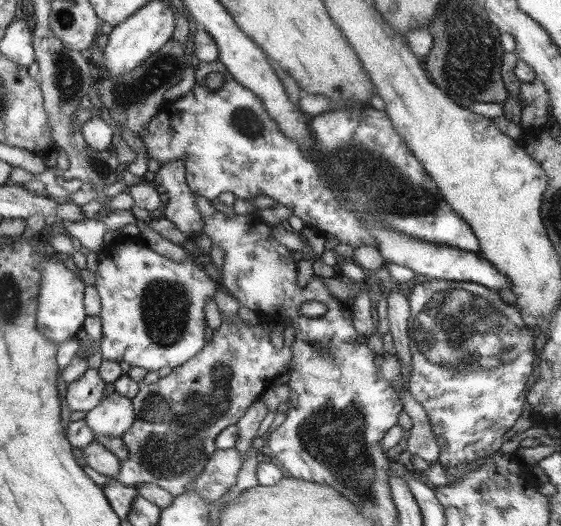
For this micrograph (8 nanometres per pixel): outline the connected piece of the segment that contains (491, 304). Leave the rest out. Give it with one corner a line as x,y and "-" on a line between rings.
415,281
407,301
411,377
406,384
424,407
439,446
438,464
451,468
496,453
503,444
502,435
512,428
526,403
524,385
532,372
534,337
521,321
523,315
504,303
496,291
473,282

